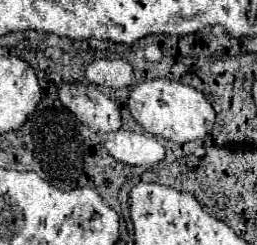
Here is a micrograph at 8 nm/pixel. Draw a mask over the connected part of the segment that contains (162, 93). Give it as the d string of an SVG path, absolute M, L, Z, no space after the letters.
M152 79L136 85L128 97L128 109L132 117L152 135L164 137L174 143L188 143L204 139L214 125L214 109L208 99L190 85L168 79Z

